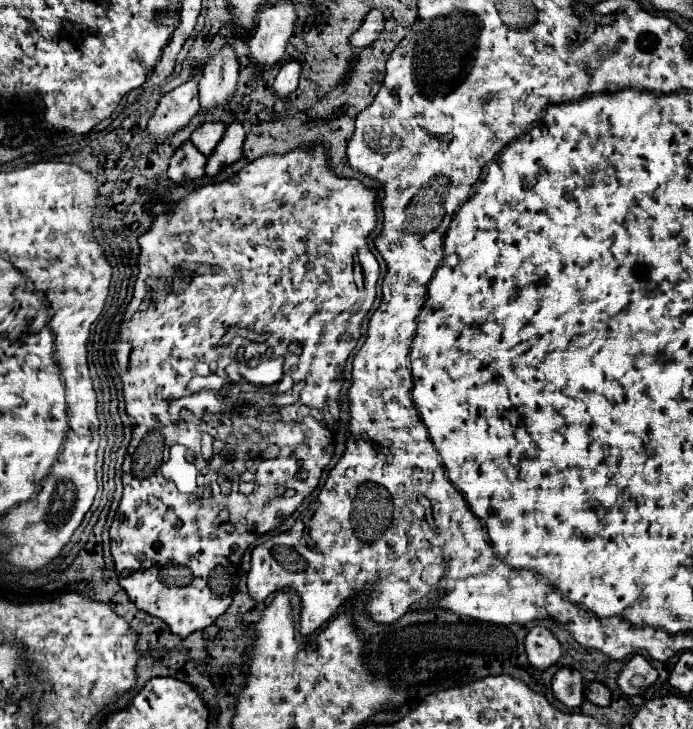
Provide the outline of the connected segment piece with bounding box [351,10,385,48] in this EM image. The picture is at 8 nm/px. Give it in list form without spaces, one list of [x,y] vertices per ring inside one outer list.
[[[371,10],[367,14],[367,18],[363,20],[361,28],[351,36],[351,46],[353,48],[365,48],[369,44],[375,42],[375,38],[379,36],[379,32],[383,30],[383,14],[379,10]]]

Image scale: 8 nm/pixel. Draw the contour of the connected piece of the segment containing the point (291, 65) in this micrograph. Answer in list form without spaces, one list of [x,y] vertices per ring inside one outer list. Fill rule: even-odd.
[[[289,60],[287,64],[283,64],[277,78],[275,78],[275,86],[273,86],[275,94],[277,96],[289,96],[297,88],[299,74],[301,74],[301,68],[299,68],[297,60]]]

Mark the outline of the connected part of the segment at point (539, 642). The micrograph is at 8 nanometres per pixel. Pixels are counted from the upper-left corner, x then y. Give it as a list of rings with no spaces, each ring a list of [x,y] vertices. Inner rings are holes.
[[[533,626],[525,638],[525,652],[533,668],[547,670],[559,660],[561,644],[545,626]]]

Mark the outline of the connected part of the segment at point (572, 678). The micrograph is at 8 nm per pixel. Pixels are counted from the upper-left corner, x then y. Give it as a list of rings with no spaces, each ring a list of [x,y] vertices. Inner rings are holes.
[[[559,668],[553,676],[553,694],[567,708],[577,708],[583,702],[583,678],[573,668]]]

